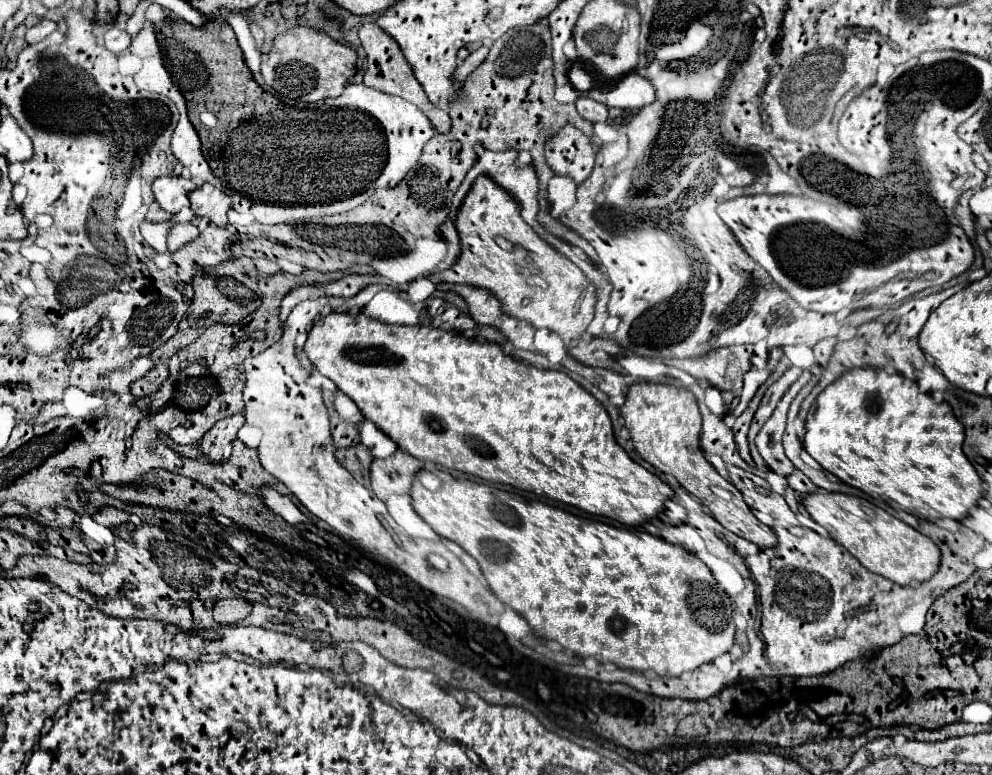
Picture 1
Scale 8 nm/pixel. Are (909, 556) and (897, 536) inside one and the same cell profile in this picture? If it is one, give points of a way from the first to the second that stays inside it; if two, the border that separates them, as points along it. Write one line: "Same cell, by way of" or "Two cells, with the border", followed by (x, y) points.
Same cell, by way of (905, 556)

